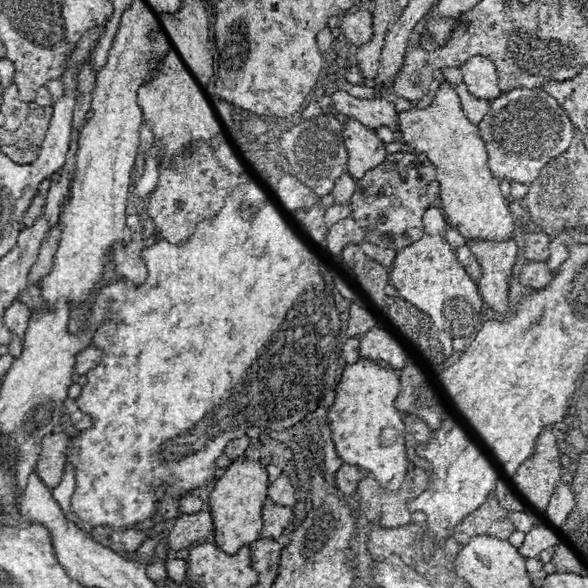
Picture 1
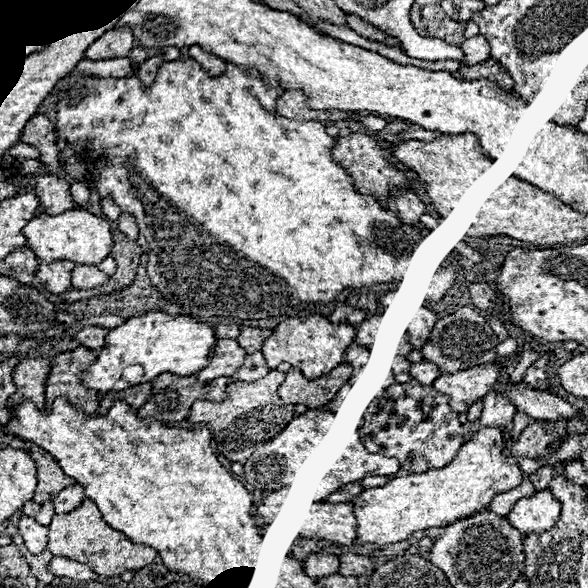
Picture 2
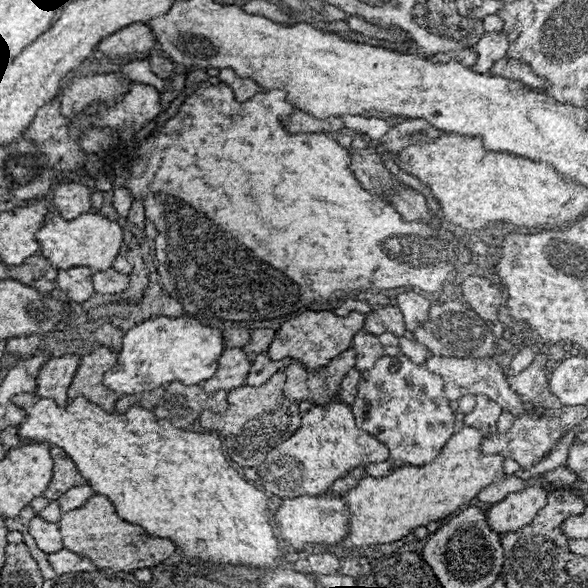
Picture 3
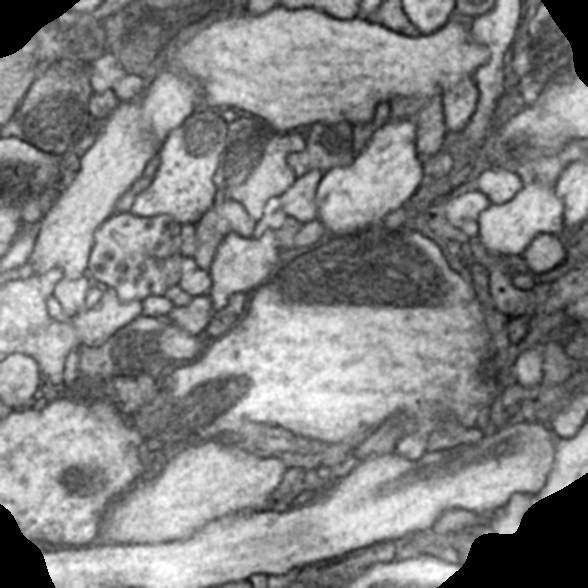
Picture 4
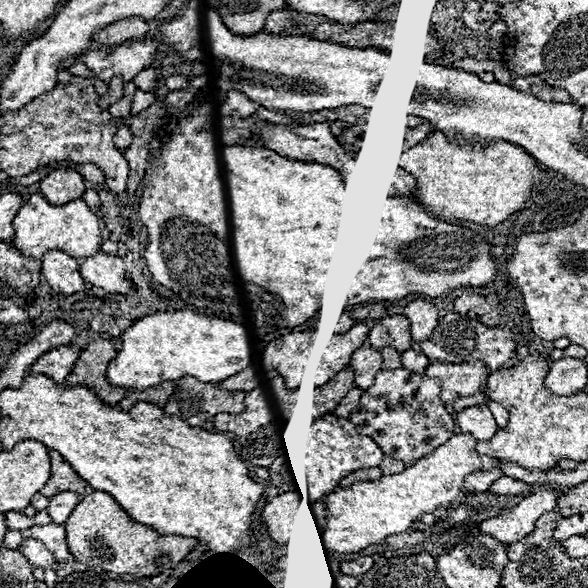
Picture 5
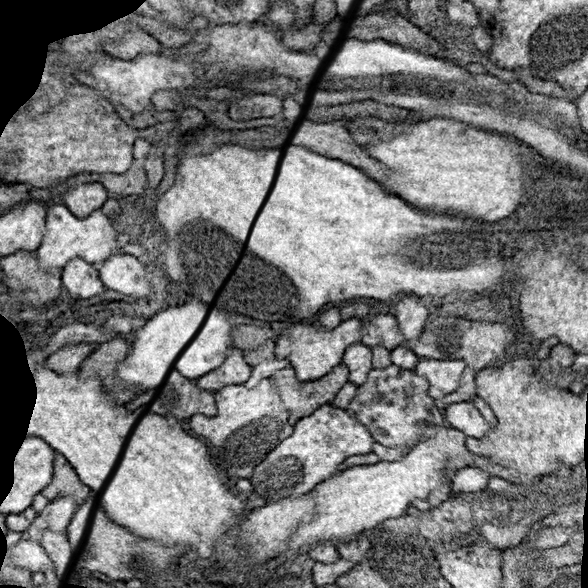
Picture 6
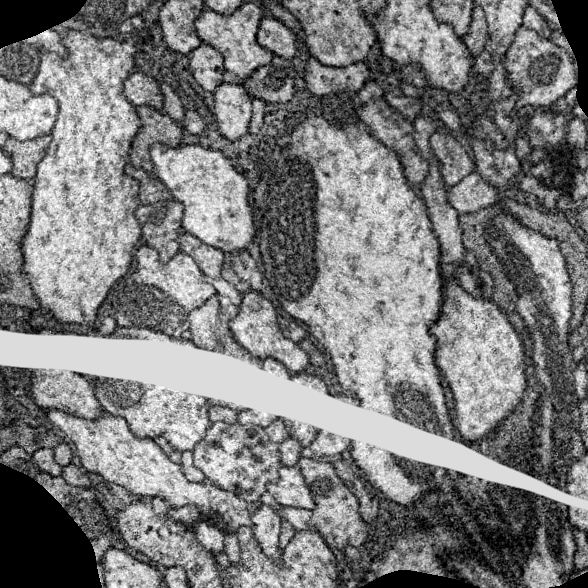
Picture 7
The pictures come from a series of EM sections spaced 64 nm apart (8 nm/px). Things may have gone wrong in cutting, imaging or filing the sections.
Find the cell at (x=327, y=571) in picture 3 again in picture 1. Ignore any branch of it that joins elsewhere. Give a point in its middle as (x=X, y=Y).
(x=535, y=273)

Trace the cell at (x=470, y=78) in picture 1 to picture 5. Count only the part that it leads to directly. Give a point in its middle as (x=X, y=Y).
(x=511, y=527)

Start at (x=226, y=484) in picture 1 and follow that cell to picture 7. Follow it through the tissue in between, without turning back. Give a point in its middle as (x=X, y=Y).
(x=233, y=37)

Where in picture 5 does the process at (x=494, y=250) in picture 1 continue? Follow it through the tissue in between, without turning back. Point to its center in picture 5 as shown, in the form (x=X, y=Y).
(x=285, y=514)

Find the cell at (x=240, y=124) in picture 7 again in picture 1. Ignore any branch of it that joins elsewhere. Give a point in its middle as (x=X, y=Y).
(x=281, y=492)

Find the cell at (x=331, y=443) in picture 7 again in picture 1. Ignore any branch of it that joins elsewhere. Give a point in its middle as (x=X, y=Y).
(x=291, y=195)

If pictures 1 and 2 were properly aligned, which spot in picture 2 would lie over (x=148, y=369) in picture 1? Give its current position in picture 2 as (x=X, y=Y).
(x=199, y=125)

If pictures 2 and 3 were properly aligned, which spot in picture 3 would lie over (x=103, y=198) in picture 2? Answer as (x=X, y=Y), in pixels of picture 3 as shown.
(x=115, y=198)

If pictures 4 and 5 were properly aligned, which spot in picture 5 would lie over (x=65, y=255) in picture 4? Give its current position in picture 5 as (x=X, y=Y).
(x=467, y=457)

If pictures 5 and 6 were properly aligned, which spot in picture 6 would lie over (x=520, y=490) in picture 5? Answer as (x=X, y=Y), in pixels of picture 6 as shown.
(x=513, y=493)

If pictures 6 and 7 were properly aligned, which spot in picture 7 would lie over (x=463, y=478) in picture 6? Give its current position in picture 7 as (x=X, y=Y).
(x=209, y=532)

